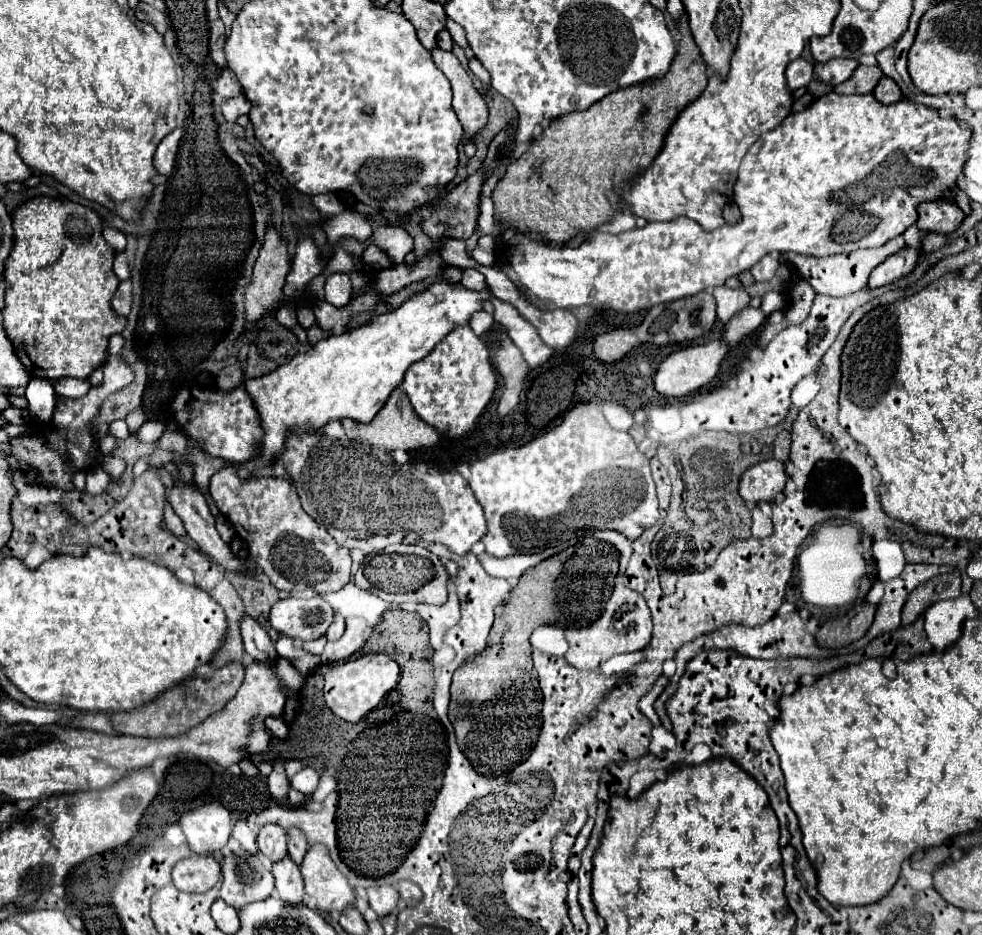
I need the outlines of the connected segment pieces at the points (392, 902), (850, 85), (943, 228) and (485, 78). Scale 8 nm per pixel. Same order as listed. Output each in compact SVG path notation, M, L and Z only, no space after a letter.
M381 885L381 887L369 887L367 889L369 895L369 907L379 915L385 917L389 913L395 913L397 909L397 901L399 901L399 893L393 885Z
M859 65L849 81L845 81L845 83L835 87L835 93L839 93L839 95L849 95L849 93L865 95L865 93L873 93L873 89L875 89L875 85L879 83L881 77L883 77L883 73L881 73L881 69L877 65L875 67Z
M945 199L921 203L917 207L917 213L917 227L927 233L953 233L965 219L963 211L957 205L947 203Z
M473 58L469 61L469 68L471 72L480 79L484 84L489 85L489 73L488 71L481 65L480 61L476 58Z

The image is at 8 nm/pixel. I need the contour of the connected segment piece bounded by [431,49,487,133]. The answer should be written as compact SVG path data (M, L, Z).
M431 49L435 65L443 71L443 75L451 81L453 87L453 109L469 133L479 133L479 129L487 123L487 105L483 97L475 91L469 73L461 67L459 59L451 51Z

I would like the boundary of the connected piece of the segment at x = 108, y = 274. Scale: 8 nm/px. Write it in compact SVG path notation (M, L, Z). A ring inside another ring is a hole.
M35 197L35 199L29 199L21 205L15 207L13 211L13 249L11 249L11 255L5 263L5 271L3 271L3 277L5 277L5 309L3 309L3 323L5 323L5 331L9 335L9 339L13 341L15 345L15 353L17 357L21 359L21 363L25 365L27 373L31 377L41 377L41 379L61 379L61 377L77 377L77 379L87 379L91 375L91 371L95 367L99 367L105 357L107 357L107 345L109 345L109 337L113 333L119 333L121 327L125 327L125 319L123 317L117 317L113 313L113 309L109 307L109 299L113 297L117 285L119 285L119 279L115 281L115 273L113 273L113 259L115 259L115 253L113 249L105 243L103 235L103 221L101 217L89 209L89 207L81 207L81 205L75 205L67 199L53 199L53 197Z

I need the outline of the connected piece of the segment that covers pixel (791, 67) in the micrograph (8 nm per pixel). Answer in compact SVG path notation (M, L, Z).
M799 57L787 65L785 79L787 79L787 85L791 91L807 87L809 81L813 79L813 65L809 61L805 61L803 57Z

